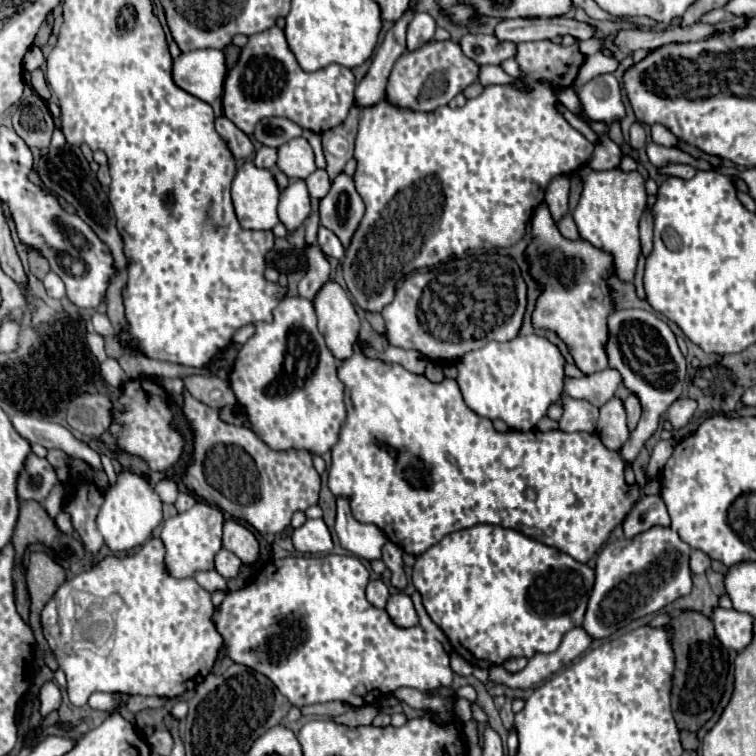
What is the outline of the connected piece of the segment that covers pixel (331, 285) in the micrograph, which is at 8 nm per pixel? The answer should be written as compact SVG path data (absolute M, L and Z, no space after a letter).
M331 280L323 290L319 290L319 294L315 294L313 306L319 318L319 330L333 356L337 360L351 356L359 334L359 316L349 294Z

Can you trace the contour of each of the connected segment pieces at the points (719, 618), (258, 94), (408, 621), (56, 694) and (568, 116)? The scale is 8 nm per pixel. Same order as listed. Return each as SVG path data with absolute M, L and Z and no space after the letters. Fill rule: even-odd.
M715 606L711 620L715 626L715 636L721 640L725 648L739 652L751 642L753 618L747 612L739 612L733 608L725 610L721 606Z
M271 26L249 36L237 64L227 72L223 84L223 114L247 136L261 118L283 116L305 130L323 134L347 118L353 104L355 76L349 68L331 64L317 72L303 72L291 54L281 28Z
M393 592L389 596L389 600L387 600L387 608L385 610L395 620L395 624L399 624L403 628L419 624L415 608L413 608L413 602L411 602L411 596L407 596L405 592Z
M47 682L43 688L41 688L41 716L45 718L47 714L51 714L53 710L59 710L61 706L61 692L57 688L55 682Z
M557 102L555 108L557 108L557 112L559 112L559 114L561 114L561 116L563 116L563 118L565 118L565 120L575 128L575 130L579 130L579 132L589 140L589 142L597 142L597 134L591 132L591 128L589 128L583 120L579 120L571 110L567 110L567 108L565 108L563 104L559 104L559 102Z

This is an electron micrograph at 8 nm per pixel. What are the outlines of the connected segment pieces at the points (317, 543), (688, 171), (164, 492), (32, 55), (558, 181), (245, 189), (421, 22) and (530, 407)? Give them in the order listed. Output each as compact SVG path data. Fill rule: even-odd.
M317 518L317 520L307 520L301 528L293 532L293 546L295 550L305 554L323 554L333 550L333 540L325 522Z
M669 164L669 166L661 168L659 172L669 174L669 176L679 176L679 178L693 178L697 174L697 170L693 166L683 166L683 164Z
M171 480L159 482L159 484L157 484L157 492L159 492L159 496L161 496L161 500L163 500L165 504L173 504L173 502L177 500L177 494L179 494L177 486L175 486Z
M31 46L31 48L27 50L25 58L23 58L23 68L25 68L25 70L29 70L29 72L33 72L33 70L41 68L41 64L43 64L43 62L45 62L43 52L41 52L37 46Z
M555 176L545 190L545 202L555 220L567 214L567 196L569 196L569 176Z
M247 162L231 186L235 214L245 230L271 230L277 220L279 188L269 170Z
M417 12L407 28L407 50L415 50L417 46L433 40L433 32L435 20L425 12Z
M531 334L531 336L517 336L517 338L509 340L509 342L489 342L481 350L467 352L457 362L457 370L459 370L457 384L461 388L465 404L473 412L477 412L479 416L485 416L489 420L501 418L501 420L505 420L505 424L511 430L527 432L527 430L533 430L535 424L547 414L549 404L553 404L561 396L561 392L563 392L563 378L565 378L563 364L565 364L563 356L559 354L557 346L553 346L549 340L539 338L535 334Z

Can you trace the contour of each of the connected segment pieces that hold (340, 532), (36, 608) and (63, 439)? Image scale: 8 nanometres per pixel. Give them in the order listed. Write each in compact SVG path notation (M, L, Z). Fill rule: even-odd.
M337 498L335 532L347 552L365 560L381 558L381 548L387 542L385 534L375 524L361 524L355 520L347 498Z
M31 554L27 566L27 590L31 598L29 624L39 628L39 614L55 590L65 582L65 570L55 564L47 554ZM37 622L37 624L33 624Z
M15 414L11 418L11 424L29 442L41 444L45 448L59 448L69 456L85 460L93 468L101 468L99 454L95 450L91 450L85 442L73 438L73 434L59 424L39 420L39 418L33 418L33 416L27 416L27 414Z

